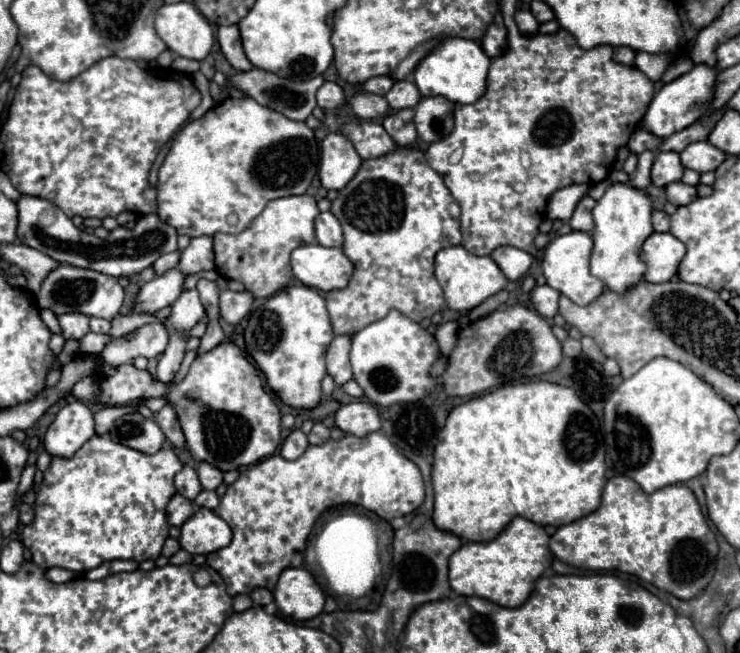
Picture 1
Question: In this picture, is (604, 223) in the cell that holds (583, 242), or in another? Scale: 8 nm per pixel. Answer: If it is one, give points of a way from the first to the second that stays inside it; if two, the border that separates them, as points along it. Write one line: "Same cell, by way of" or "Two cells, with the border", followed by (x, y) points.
Two cells, with the border (591, 232), (594, 241), (594, 247), (590, 258), (590, 270), (595, 277), (598, 277), (601, 281), (603, 281), (607, 289)

